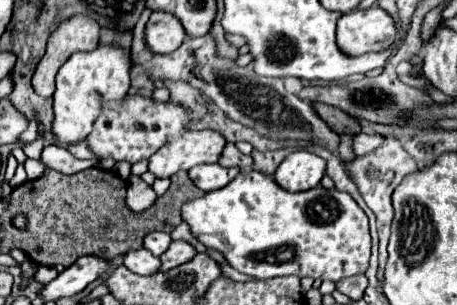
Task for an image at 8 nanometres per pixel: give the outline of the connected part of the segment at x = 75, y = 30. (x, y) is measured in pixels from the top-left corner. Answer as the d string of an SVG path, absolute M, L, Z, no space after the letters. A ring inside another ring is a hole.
M74 16L66 20L66 24L58 26L58 32L50 36L46 54L36 66L32 76L32 88L42 98L52 96L52 78L58 68L74 54L74 52L92 52L98 46L100 26L86 16Z

